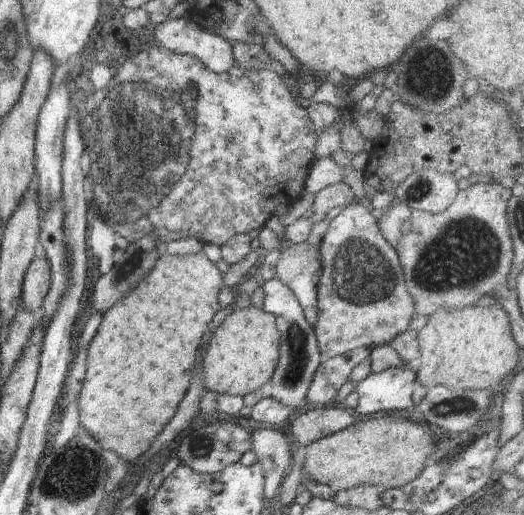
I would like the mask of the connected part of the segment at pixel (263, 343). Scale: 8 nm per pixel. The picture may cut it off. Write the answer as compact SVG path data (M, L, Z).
M263 308L233 309L212 335L203 359L202 380L206 390L244 397L272 379L280 356L281 334L276 319Z

